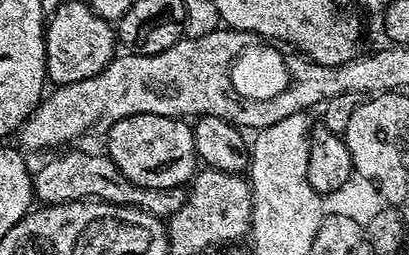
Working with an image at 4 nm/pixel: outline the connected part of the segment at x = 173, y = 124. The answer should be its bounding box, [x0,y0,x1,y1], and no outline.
[105,115,196,187]

